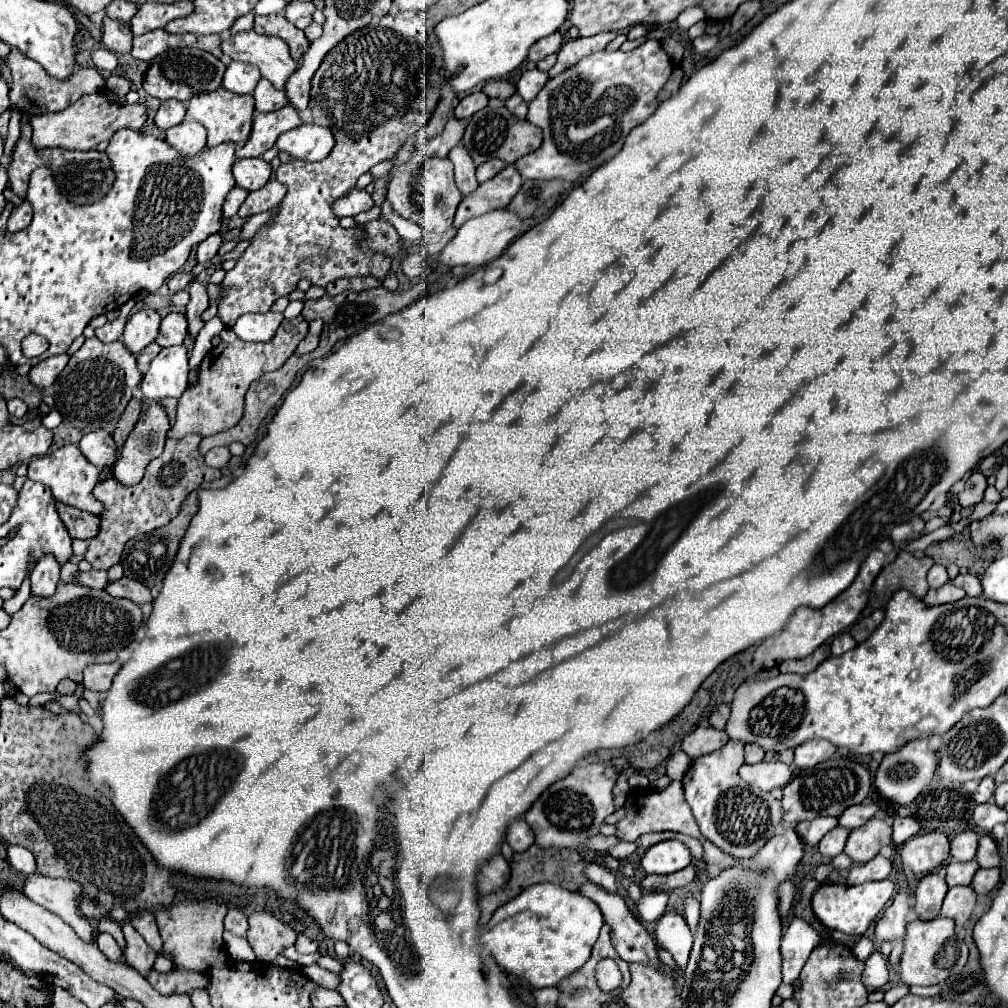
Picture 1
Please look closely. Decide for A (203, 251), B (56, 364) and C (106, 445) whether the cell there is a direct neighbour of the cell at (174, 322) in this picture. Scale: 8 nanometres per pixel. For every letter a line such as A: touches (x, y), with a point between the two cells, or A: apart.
A: apart
B: apart
C: apart

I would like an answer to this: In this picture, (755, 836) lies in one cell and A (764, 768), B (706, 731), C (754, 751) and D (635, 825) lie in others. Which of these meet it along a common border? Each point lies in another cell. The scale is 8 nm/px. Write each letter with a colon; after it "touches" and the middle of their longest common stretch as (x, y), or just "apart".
A: touches (748, 783)
B: touches (711, 752)
C: touches (743, 754)
D: touches (691, 811)

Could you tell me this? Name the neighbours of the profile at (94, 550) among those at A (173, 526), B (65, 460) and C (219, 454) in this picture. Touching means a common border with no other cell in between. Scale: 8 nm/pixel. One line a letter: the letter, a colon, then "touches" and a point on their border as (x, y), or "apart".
A: touches (159, 526)
B: touches (98, 499)
C: touches (210, 466)

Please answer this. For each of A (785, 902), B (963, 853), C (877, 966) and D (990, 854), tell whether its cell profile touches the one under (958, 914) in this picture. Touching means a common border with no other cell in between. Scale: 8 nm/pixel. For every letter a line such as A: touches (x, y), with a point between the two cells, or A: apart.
A: apart
B: apart
C: apart
D: apart

